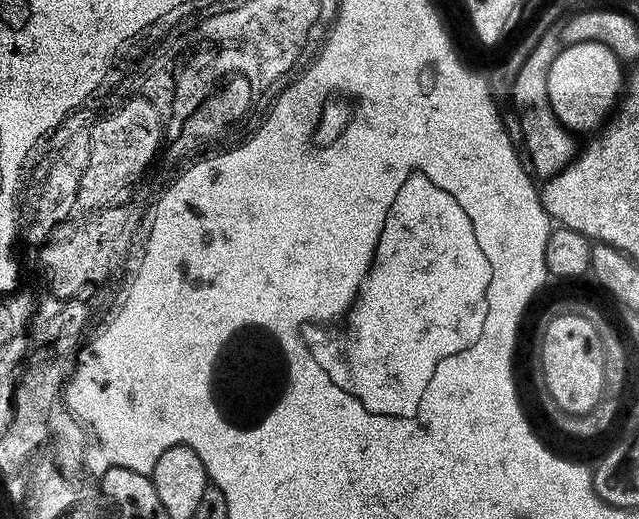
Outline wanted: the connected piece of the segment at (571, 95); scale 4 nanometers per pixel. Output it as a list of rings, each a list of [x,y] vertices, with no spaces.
[[[573,41],[566,51],[552,56],[547,77],[551,109],[564,127],[574,133],[589,131],[605,119],[621,91],[622,60],[598,43]]]

